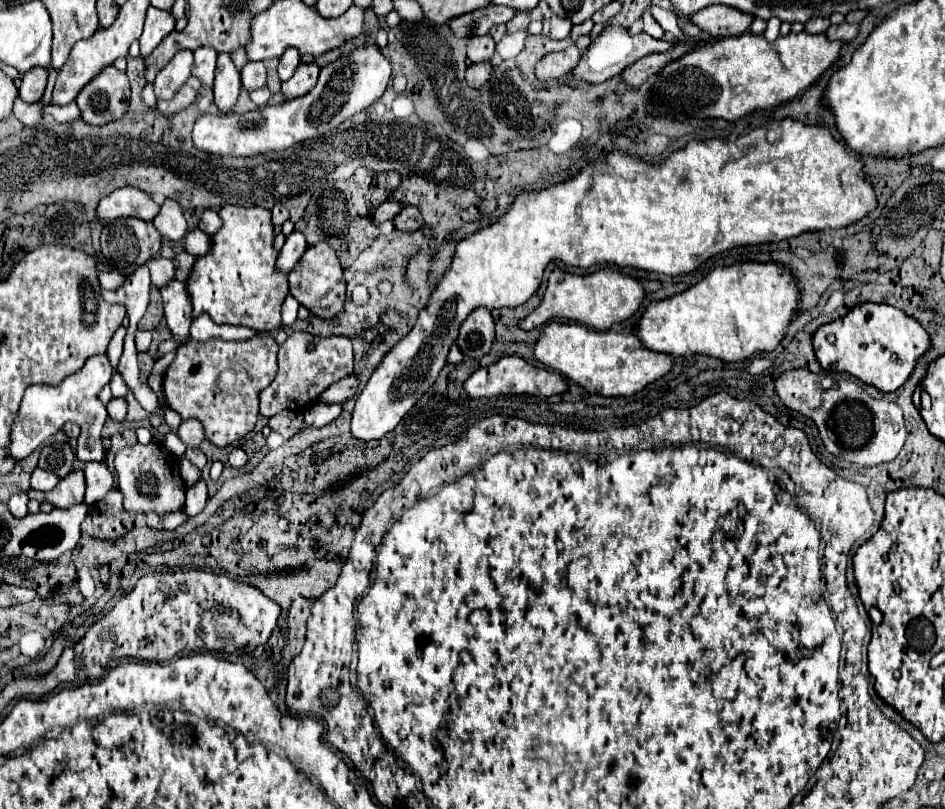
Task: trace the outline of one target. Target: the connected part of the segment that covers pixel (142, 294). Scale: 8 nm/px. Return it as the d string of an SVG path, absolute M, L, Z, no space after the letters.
M141 266L137 272L127 276L127 280L117 290L101 292L105 302L127 308L127 316L131 322L129 332L135 332L137 322L145 316L145 312L149 308L149 286L151 286L149 270L147 270L147 266Z

